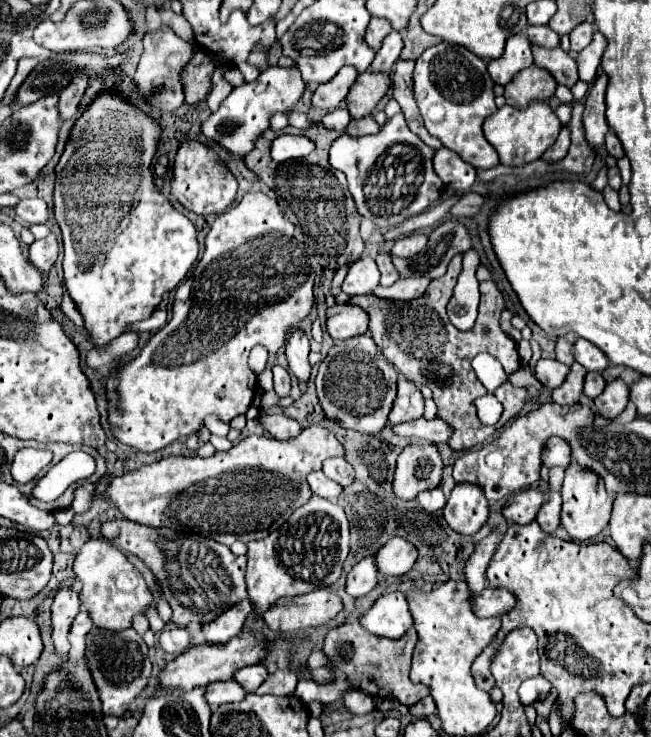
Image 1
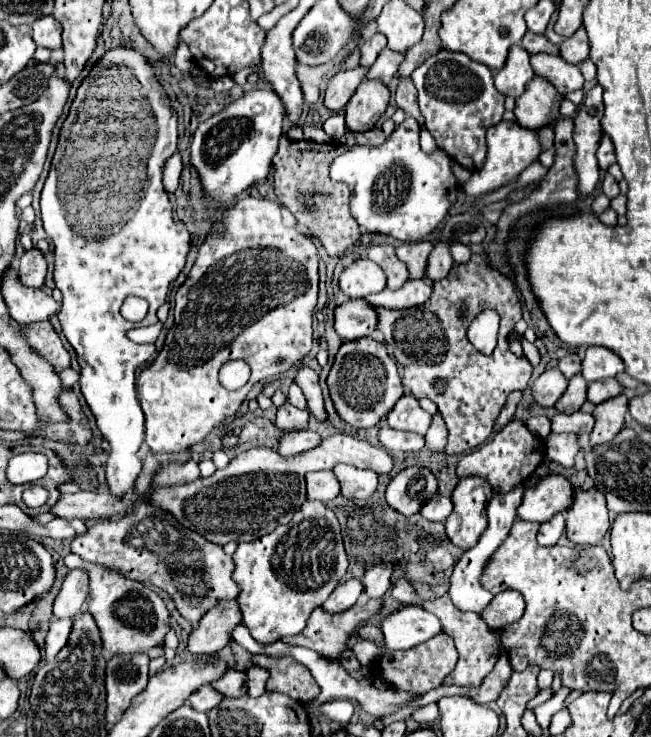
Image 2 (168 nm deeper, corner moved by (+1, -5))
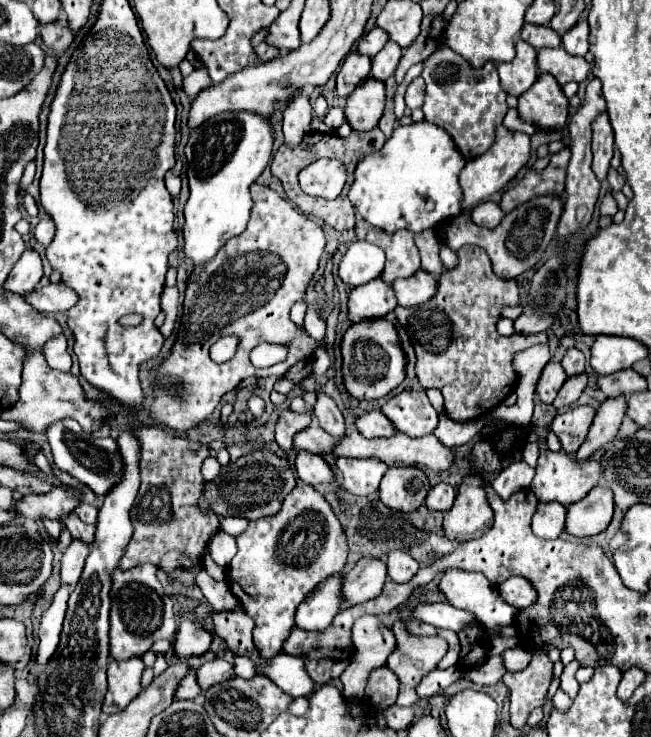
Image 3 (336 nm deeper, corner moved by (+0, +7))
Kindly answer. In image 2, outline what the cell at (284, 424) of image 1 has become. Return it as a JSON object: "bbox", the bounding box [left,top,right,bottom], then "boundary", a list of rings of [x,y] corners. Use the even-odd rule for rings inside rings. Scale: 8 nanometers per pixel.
{"bbox":[279,430,321,456],"boundary":[[[311,430],[295,432],[295,434],[283,436],[279,440],[279,454],[281,456],[297,456],[311,448],[317,448],[319,442],[321,442],[321,436],[317,432],[311,432]]]}

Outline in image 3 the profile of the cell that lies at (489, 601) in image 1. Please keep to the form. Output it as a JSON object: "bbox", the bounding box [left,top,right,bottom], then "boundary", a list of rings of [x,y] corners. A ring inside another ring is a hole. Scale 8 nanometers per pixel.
{"bbox":[498,576,536,610],"boundary":[[[512,576],[506,582],[502,582],[498,586],[498,592],[502,596],[502,600],[518,610],[528,608],[534,600],[536,600],[536,590],[532,588],[532,584],[522,578],[522,576]]]}

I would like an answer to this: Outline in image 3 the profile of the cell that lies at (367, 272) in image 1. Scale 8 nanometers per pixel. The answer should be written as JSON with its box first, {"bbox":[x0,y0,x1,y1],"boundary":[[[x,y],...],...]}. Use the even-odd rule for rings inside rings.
{"bbox":[340,242,386,286],"boundary":[[[354,242],[346,250],[342,262],[340,262],[340,278],[348,286],[362,286],[374,278],[380,278],[380,272],[384,270],[386,256],[378,246],[372,246],[370,242]]]}

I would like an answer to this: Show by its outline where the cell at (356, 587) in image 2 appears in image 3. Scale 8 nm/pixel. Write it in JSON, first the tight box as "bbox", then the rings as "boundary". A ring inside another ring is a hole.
{"bbox":[296,574,342,630],"boundary":[[[342,574],[330,576],[324,584],[318,584],[296,610],[296,626],[304,630],[324,630],[340,612],[340,584]]]}

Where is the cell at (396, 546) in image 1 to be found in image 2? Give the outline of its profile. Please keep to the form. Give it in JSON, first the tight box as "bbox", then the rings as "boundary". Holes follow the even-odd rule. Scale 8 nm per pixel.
{"bbox":[361,564,393,598],"boundary":[[[379,564],[379,566],[365,570],[361,578],[363,592],[369,598],[381,598],[391,588],[391,574],[393,574],[393,566],[389,564]]]}

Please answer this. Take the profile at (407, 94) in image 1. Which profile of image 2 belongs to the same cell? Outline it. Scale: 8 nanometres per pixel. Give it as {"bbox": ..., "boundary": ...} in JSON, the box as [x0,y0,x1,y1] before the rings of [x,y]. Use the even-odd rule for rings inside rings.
{"bbox":[395,78,423,124],"boundary":[[[409,78],[407,80],[399,80],[399,88],[397,88],[397,94],[395,94],[395,102],[397,102],[397,106],[405,114],[413,116],[419,124],[423,124],[423,116],[421,116],[419,106],[417,106],[417,92],[415,92],[415,86],[413,86],[413,82]]]}

